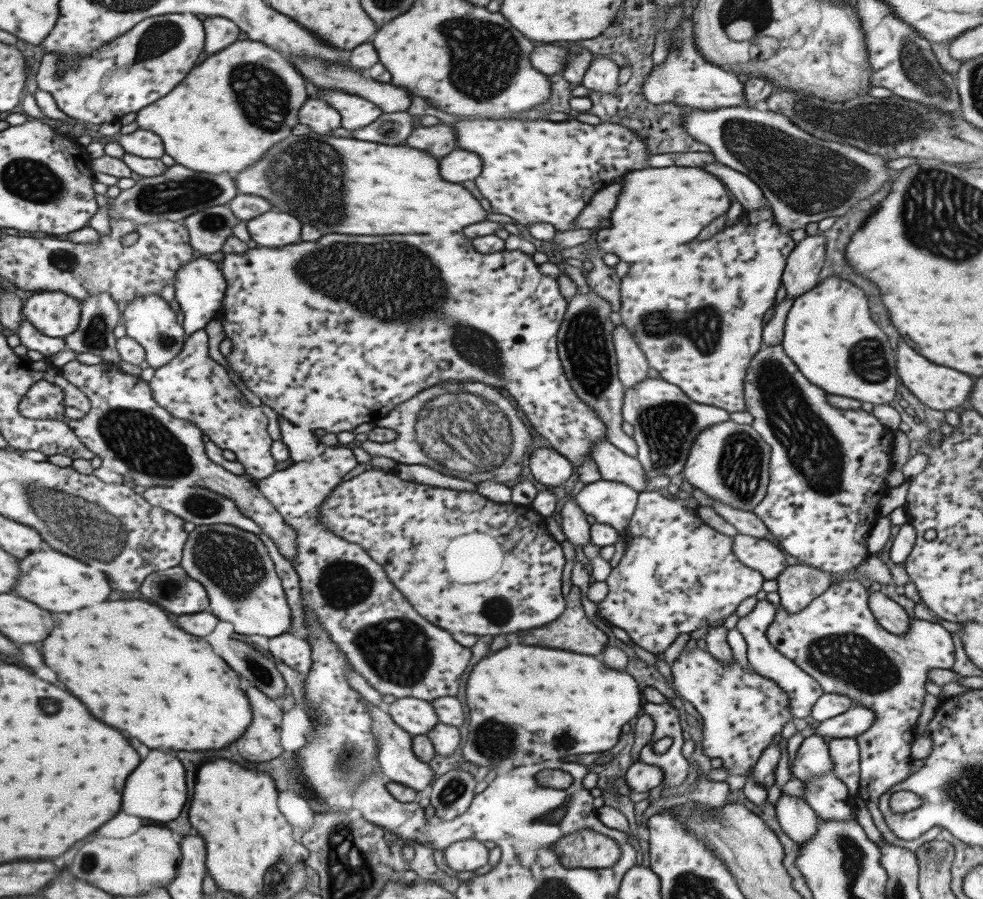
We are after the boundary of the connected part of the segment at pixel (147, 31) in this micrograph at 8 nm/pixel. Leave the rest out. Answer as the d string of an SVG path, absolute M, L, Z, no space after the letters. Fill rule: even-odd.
M163 14L161 16L150 16L141 20L134 28L125 35L117 36L103 44L93 54L85 55L85 58L75 60L65 70L59 70L59 59L61 54L43 54L38 71L35 73L35 84L37 89L49 92L52 96L57 110L69 118L86 124L88 127L97 127L103 122L115 122L123 114L137 112L141 108L155 102L171 92L175 84L179 84L185 75L197 62L199 52L204 50L204 29L201 20L193 14Z

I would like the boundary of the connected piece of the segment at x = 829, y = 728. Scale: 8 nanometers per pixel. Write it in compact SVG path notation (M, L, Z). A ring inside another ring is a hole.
M861 705L852 706L849 710L845 710L843 714L819 721L813 734L822 737L829 736L829 738L854 738L863 734L865 728L869 728L875 722L873 718L875 718L873 711Z

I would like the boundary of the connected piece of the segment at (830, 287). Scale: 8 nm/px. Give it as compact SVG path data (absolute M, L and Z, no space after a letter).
M827 277L795 297L785 315L780 345L799 373L825 393L872 405L887 405L895 397L899 379L893 348L869 318L865 294L847 279Z

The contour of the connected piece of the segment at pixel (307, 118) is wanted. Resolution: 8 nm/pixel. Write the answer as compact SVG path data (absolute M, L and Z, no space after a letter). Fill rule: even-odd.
M317 97L305 99L298 110L298 122L317 135L331 135L331 130L341 126L340 114L327 101Z

